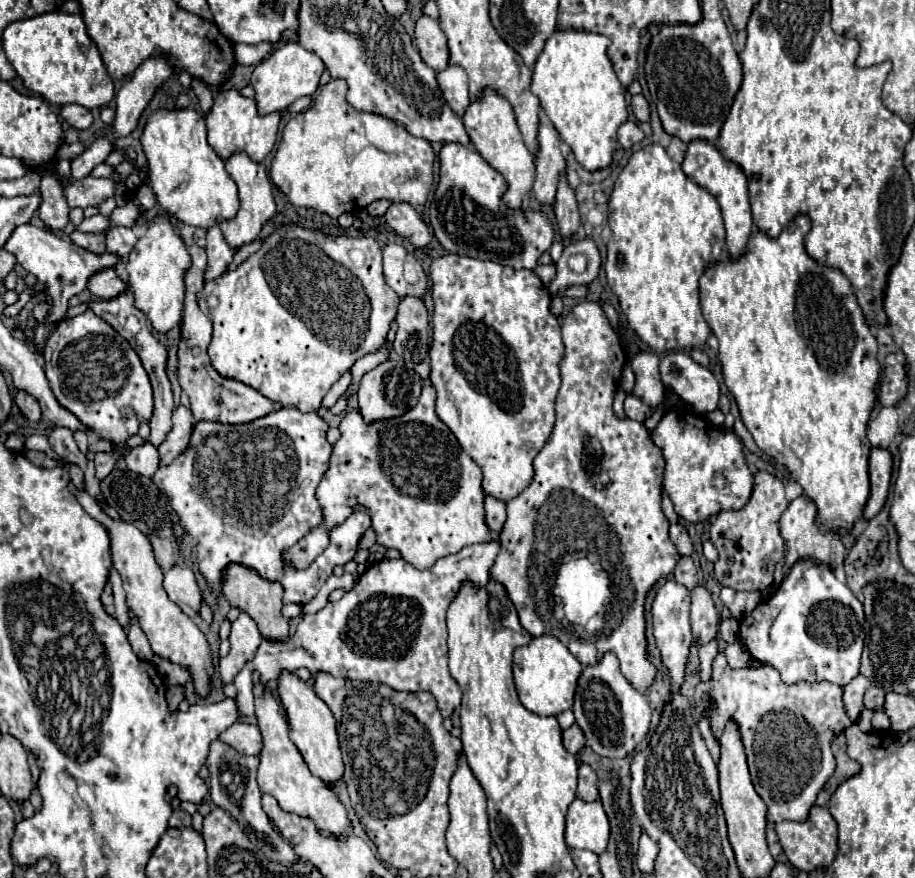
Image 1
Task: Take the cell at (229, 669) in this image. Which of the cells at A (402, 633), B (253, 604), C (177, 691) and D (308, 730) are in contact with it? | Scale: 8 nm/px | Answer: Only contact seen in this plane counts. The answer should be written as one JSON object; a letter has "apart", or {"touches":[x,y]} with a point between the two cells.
{"A":{"touches":[248,660]},"B":{"touches":[254,621]},"C":"apart","D":"apart"}

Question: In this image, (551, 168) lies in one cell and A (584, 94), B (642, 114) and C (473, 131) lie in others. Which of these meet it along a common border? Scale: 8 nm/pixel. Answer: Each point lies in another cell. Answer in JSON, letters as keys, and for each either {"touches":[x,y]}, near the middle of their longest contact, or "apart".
{"A":{"touches":[553,126]},"B":"apart","C":{"touches":[534,176]}}

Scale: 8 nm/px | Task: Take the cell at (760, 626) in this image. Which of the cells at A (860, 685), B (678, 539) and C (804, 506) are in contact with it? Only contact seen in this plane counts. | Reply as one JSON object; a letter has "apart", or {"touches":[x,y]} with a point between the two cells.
{"A":{"touches":[851,680]},"B":"apart","C":{"touches":[812,559]}}

